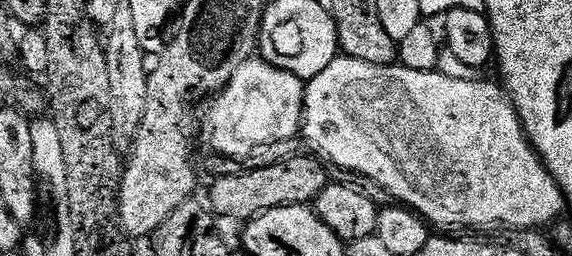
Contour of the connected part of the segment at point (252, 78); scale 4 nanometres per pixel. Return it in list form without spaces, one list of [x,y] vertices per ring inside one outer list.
[[[254,57],[239,65],[235,77],[212,96],[209,105],[210,145],[229,159],[245,161],[258,154],[260,147],[298,138],[305,109],[305,83],[299,76]]]

